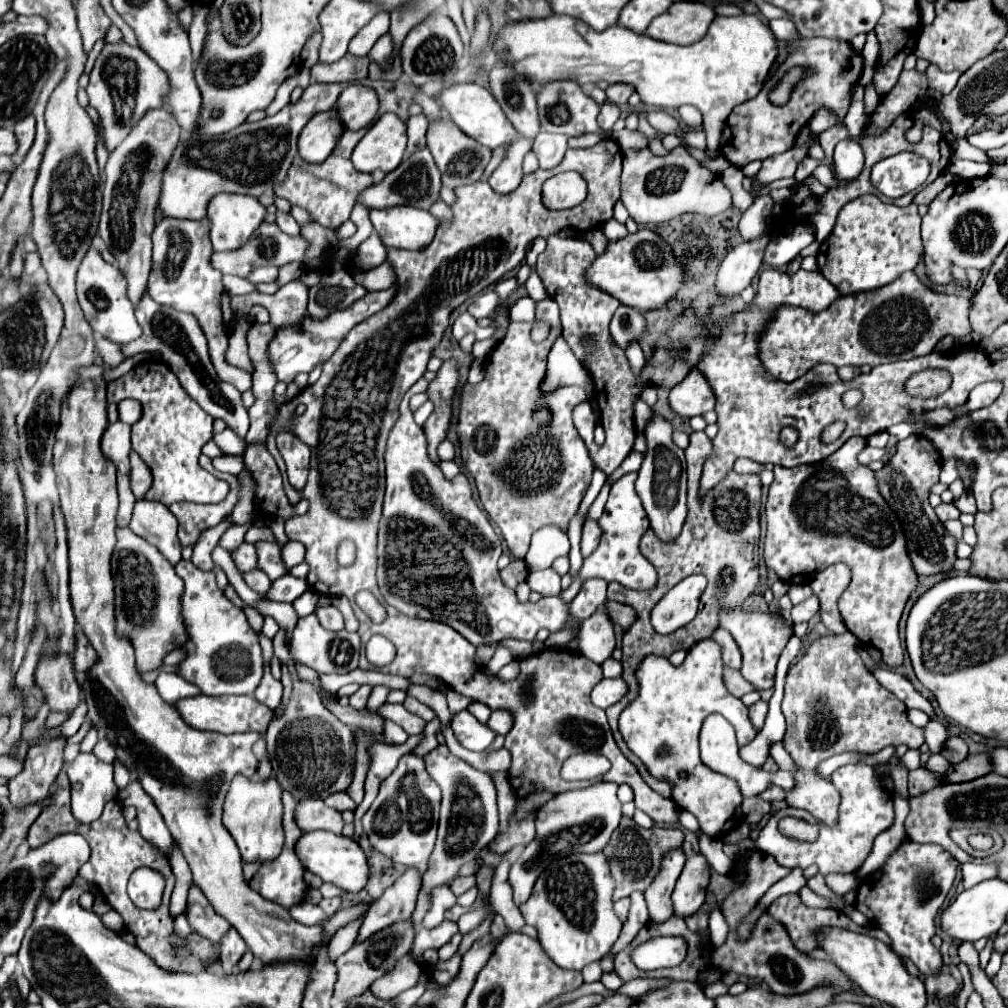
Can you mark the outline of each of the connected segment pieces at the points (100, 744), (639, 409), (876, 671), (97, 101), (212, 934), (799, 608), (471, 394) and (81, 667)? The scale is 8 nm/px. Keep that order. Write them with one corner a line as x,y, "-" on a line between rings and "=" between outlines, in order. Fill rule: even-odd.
101,737
99,741
97,741
97,745
93,747
93,753
95,753
95,757
97,759
101,759
101,761
107,761
107,763
113,763
115,761
115,747
109,743
109,739
105,739
105,737
=
638,399
635,403
635,425
643,425
644,429
650,417
652,418
652,409
643,400
=
875,665
875,667
871,669
871,675
873,675
885,689
889,689
897,699
901,699
901,701
907,705
907,709
921,709
921,711
925,711
927,715
935,715
931,703
929,703
925,697
921,697
921,695
915,691
915,687
913,687
903,675
895,673
895,671
887,669
887,667
881,667
881,665
=
125,41
105,43
91,71
87,93
89,93
91,105
101,115
103,129
105,129
105,147
109,151
113,151
129,135
129,131
137,125
137,121
145,115
147,109
163,107
167,85
169,85
167,75
143,49
131,47
-
129,103
133,103
131,119
129,119
=
191,883
189,895
187,895
187,909
185,909
187,921
191,925
191,929
199,935
203,935
205,939
209,939
215,945
215,955
213,959
205,961
205,969
211,969
219,963
219,943
223,939
223,935
231,929
229,921
219,917
213,907
209,905
209,901
205,899
205,895
201,893
201,889
=
811,595
809,599
805,599
803,603
799,603
791,609
791,619
793,619
793,623
809,621
817,611
819,611
819,599
815,595
=
545,299
537,303
537,321
545,321
551,327
549,337
539,345
535,345
531,339
533,323
509,325
505,339
495,347
491,359
485,365
485,379
477,385
463,387
461,415
457,425
457,435
461,441
461,457
469,473
475,477
477,491
485,511
501,529
509,545
509,551
515,559
525,559
531,535
543,525
559,525
561,529
569,527
569,521
577,513
583,495
587,493
587,487
591,483
591,473
593,473
593,461
587,453
587,445
579,437
571,417
573,407
587,399
587,391
583,387
559,387
553,393
543,395
539,389
541,381
545,379
549,349
557,339
557,335
562,334
559,307
555,305
553,299
-
539,407
547,407
551,413
551,419
543,427
533,421
533,413
=
77,635
77,651
75,651
75,669
79,673
87,673
87,669
91,669
91,665
95,665
97,661
97,653
91,647
91,643
87,641
85,635

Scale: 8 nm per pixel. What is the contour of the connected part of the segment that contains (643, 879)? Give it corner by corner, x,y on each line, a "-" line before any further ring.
621,817
619,827
611,835
611,841
605,845
603,853
607,857
607,863
611,865
611,877
615,879
615,893
613,901
619,901
623,897
629,897
633,891
645,891
653,877
659,871
659,863
667,849
681,847
683,843
683,831
681,829
665,829
665,827
651,827
651,829
639,829
633,819

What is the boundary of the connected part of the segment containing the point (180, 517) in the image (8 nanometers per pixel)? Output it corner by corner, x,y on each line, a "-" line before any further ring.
199,455
199,465
205,467
215,477
227,481
229,483
229,495
221,503
197,505
197,503
183,503
181,501
181,503
173,503
169,507
169,511
179,521
179,541
181,541
183,547
187,547
189,543
195,543
201,531
217,525
227,515
231,515
231,511
233,511
233,507
237,503
237,495
239,495
239,481
237,481
235,475
215,471
213,465
211,465
211,459
207,455

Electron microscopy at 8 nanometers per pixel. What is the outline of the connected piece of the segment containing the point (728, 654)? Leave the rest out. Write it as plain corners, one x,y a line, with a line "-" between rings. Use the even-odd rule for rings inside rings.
717,629
713,639
717,643
721,643
723,647
723,663
731,669
741,669
741,653
739,653
739,645
735,645
735,639
731,637
731,633
727,633
725,629

